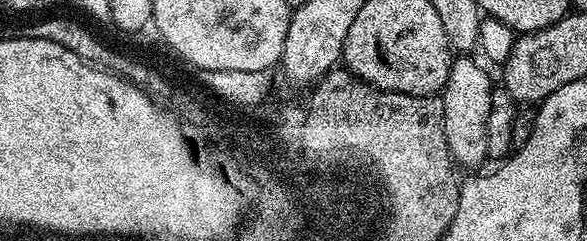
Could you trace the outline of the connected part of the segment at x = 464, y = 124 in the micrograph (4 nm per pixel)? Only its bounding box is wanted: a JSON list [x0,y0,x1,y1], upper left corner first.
[440,56,492,167]

